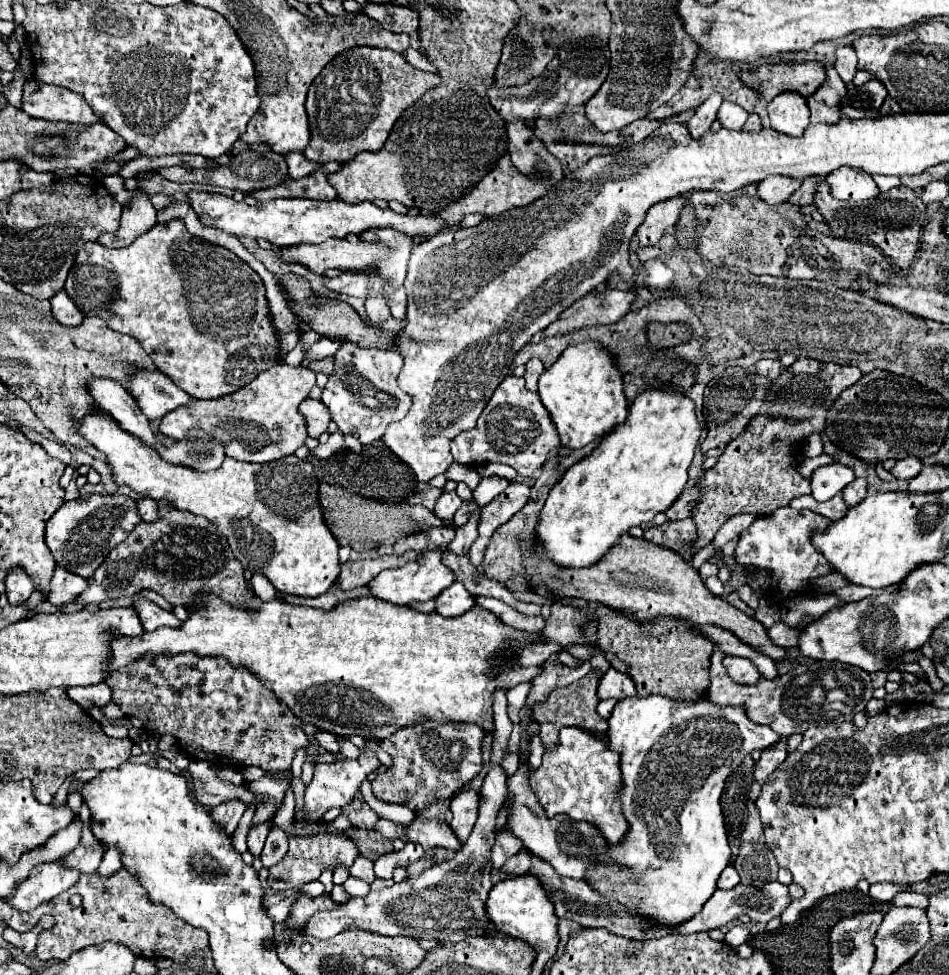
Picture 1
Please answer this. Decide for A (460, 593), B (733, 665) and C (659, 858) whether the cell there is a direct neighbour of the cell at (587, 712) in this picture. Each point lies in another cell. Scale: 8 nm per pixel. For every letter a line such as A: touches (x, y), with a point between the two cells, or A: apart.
A: apart
B: apart
C: touches (607, 728)

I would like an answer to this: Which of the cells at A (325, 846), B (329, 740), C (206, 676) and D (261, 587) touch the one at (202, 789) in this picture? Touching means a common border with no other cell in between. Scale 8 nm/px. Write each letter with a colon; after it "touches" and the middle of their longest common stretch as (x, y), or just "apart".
A: apart
B: apart
C: touches (204, 760)
D: apart

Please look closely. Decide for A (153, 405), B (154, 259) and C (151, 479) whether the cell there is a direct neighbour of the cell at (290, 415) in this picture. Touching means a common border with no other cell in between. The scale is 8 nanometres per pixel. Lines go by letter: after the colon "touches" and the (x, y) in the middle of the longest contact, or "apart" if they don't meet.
A: touches (176, 409)
B: touches (234, 391)
C: touches (257, 462)

